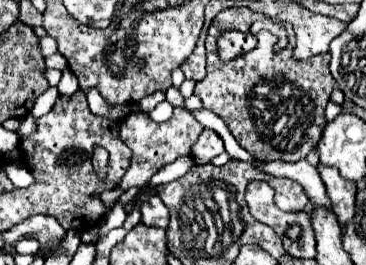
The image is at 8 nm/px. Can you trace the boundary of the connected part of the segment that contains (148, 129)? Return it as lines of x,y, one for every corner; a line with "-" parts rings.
177,107
173,111
173,117
165,123
155,123
149,115
145,113
133,113
127,119
121,121
121,141
125,141
125,145
133,151
133,161
129,171
125,173
125,177
119,181
117,189
143,189
149,179
165,165
173,163
175,159
183,157
189,153
189,149
193,147
193,141
197,141
197,137
203,133
203,125
195,119
195,115
191,111
187,111
185,107

